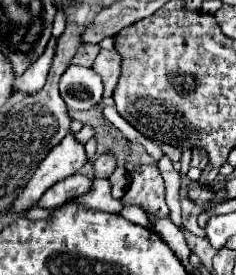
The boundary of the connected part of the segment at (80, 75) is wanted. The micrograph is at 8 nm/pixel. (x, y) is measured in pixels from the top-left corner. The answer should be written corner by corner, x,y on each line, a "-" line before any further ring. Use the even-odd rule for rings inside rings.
70,65
60,79
60,95
70,109
92,109
102,99
102,79
94,69

